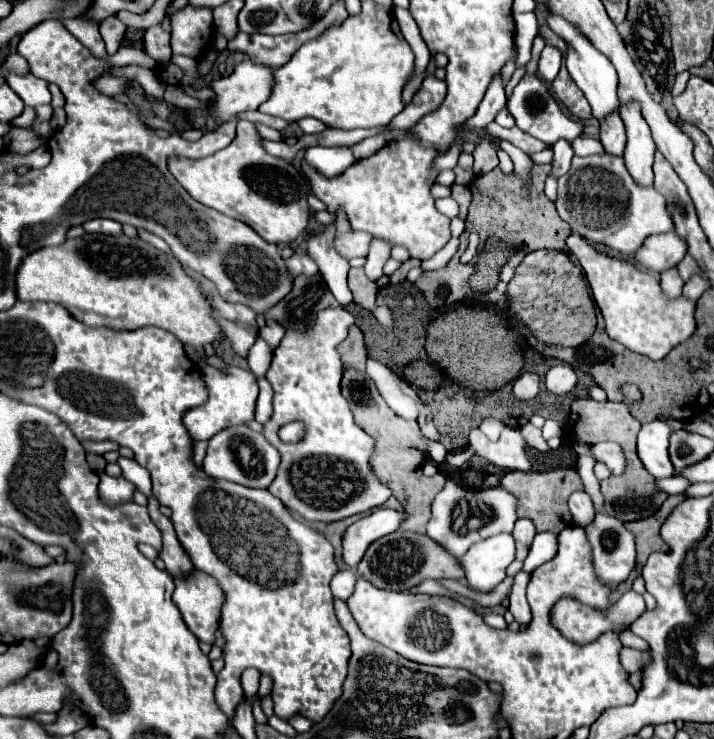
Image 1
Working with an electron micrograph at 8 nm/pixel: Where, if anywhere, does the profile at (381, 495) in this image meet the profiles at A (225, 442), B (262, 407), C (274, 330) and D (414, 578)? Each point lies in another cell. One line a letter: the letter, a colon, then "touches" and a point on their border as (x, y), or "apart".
A: touches (279, 455)
B: touches (272, 398)
C: touches (280, 341)
D: apart

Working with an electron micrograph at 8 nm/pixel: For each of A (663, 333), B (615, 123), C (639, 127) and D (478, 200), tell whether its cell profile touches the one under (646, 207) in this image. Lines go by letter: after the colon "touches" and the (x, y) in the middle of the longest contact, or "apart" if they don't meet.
A: touches (585, 239)
B: touches (612, 154)
C: touches (631, 175)
D: touches (562, 219)

